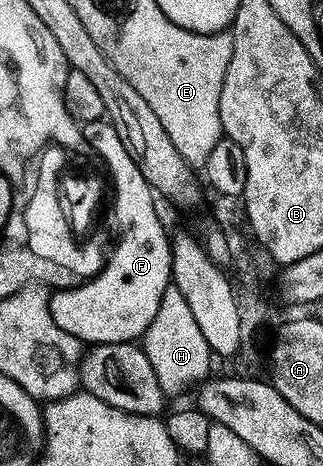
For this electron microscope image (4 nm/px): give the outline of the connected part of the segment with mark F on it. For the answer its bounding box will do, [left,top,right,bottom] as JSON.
[48,122,172,343]

